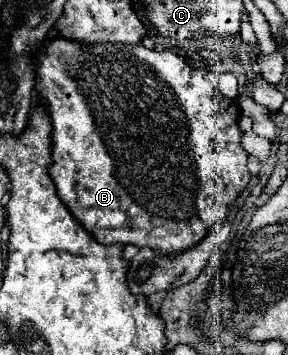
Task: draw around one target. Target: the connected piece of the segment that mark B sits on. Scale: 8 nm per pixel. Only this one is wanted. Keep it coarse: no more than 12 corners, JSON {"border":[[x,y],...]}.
{"border":[[171,51],[33,53],[49,175],[179,255],[249,185],[237,99]]}

